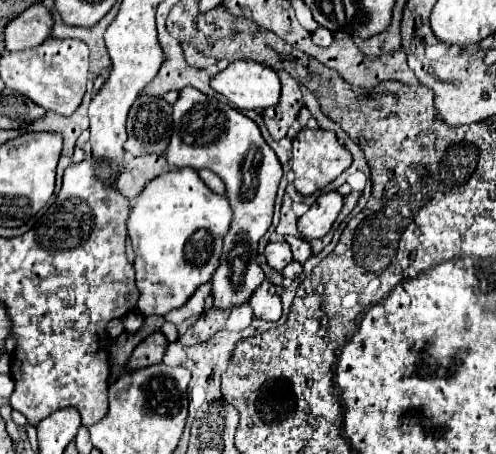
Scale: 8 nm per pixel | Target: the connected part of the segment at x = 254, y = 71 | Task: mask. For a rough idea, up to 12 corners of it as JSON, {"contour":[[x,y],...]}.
{"contour":[[236,60],[210,86],[238,110],[278,104],[278,74]]}

